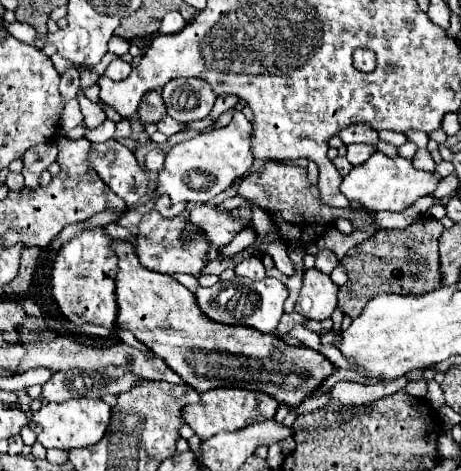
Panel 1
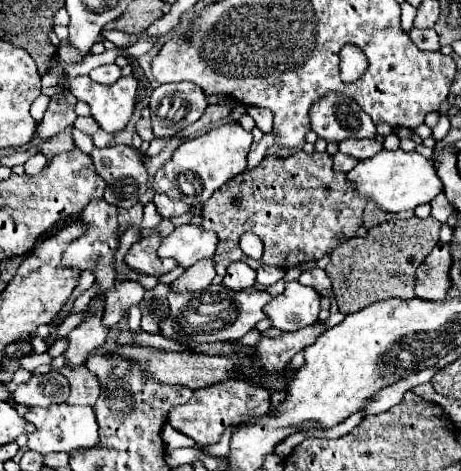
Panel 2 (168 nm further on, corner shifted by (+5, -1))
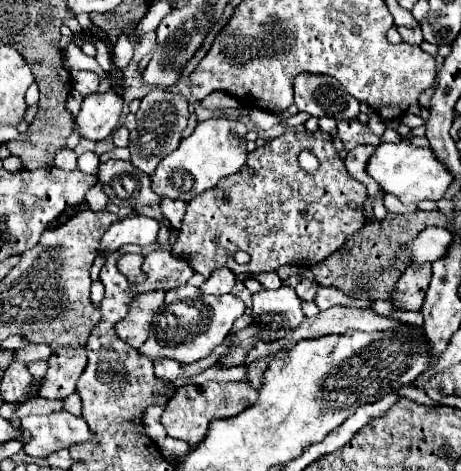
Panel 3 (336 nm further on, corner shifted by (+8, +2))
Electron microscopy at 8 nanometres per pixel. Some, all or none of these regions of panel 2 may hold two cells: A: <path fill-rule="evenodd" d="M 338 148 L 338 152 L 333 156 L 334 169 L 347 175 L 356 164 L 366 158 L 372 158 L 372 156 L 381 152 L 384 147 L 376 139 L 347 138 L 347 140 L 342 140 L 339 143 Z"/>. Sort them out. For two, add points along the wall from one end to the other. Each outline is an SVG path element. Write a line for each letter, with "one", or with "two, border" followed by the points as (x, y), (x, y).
A: two, border (338, 152), (341, 151), (360, 160)

